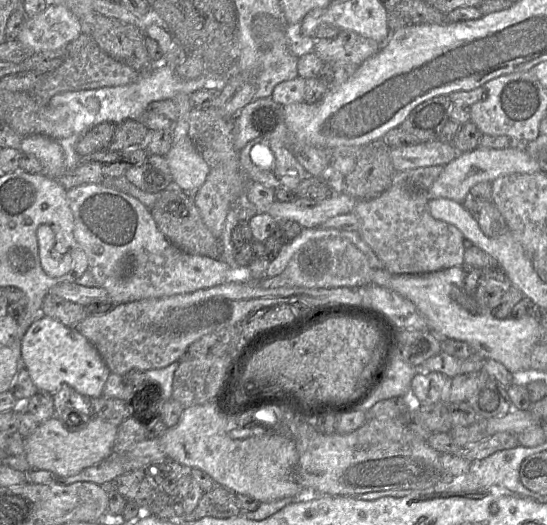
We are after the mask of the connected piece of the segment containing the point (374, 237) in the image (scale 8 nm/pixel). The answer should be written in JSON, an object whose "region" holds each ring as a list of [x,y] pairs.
{"region":[[[443,166],[418,167],[397,172],[385,192],[371,199],[359,200],[352,211],[360,221],[359,234],[392,275],[431,273],[464,264],[465,237],[462,232],[454,225],[432,217],[428,209],[429,189],[442,172]]]}

